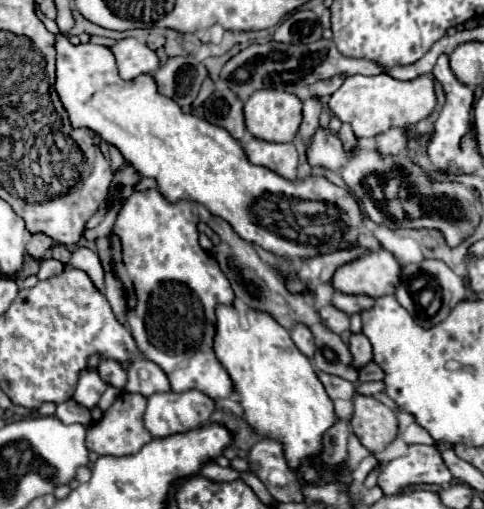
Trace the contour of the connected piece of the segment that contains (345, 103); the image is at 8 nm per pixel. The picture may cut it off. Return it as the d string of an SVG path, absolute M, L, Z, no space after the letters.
M389 74L347 76L341 88L335 94L331 94L331 100L329 100L331 112L341 122L351 124L357 138L373 138L381 132L387 132L393 126L405 128L405 126L417 124L419 120L427 118L433 112L435 104L437 104L437 98L435 98L431 76L419 76L415 80L403 82L403 80L391 78Z

